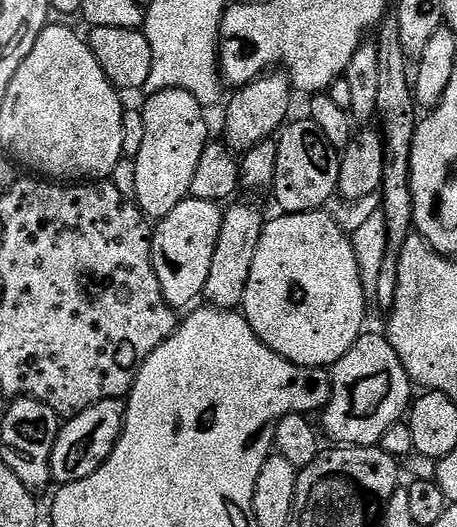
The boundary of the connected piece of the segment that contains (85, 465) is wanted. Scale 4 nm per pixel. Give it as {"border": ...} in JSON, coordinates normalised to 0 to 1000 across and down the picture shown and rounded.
{"border":[[[223,757],[133,808],[114,861],[114,905],[125,918],[179,913],[179,905],[197,905],[197,898],[230,879],[271,820],[274,778],[274,767],[260,757]]]}

